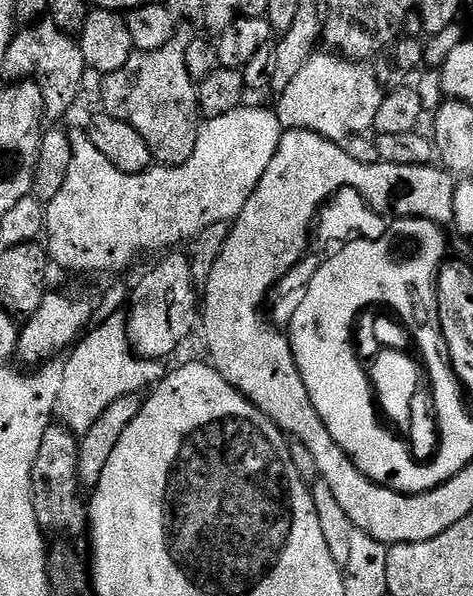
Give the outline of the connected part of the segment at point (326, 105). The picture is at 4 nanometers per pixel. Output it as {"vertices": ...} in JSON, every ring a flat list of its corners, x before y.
{"vertices":[[333,53,326,54,312,55,301,73,297,73,297,77,293,77,293,81,289,81,289,85,281,92,279,119,263,107,250,105,233,109,221,117,207,119,199,128,199,140,197,149,193,149,193,157,189,157,189,161,180,167,155,165,139,175,121,173,121,169,117,169,117,165,108,161,101,154,101,149,93,145,90,134,72,134,73,161,69,163,69,177,65,177,61,193,57,193,57,197,46,204,45,250,52,261,67,273,123,271,138,255,147,255,150,251,163,253,178,248,175,247,178,243,194,241,201,232,209,229,209,225,235,220,241,209,245,209,245,201,249,201,261,177,265,177,265,169,269,169,269,161,273,161,285,129,316,131,336,141,345,141,351,135,370,132,385,94,385,88,375,75,374,66,363,61,350,61]]}

